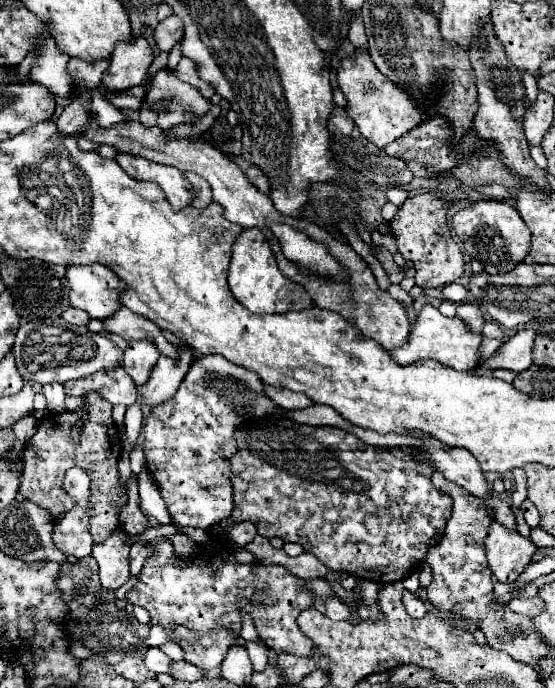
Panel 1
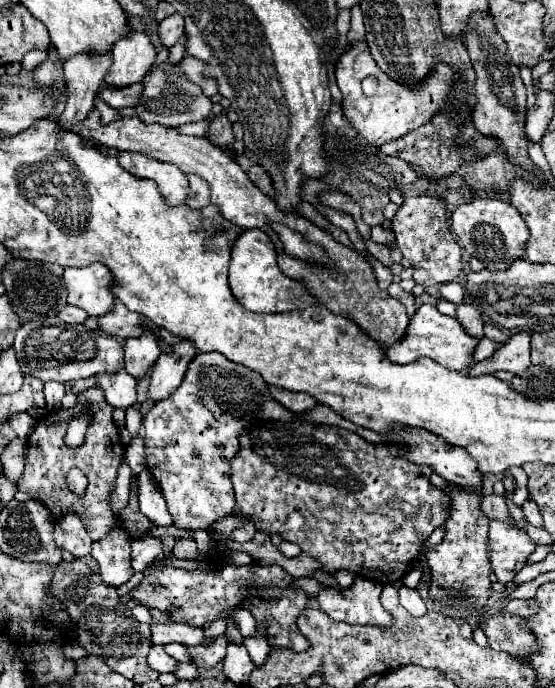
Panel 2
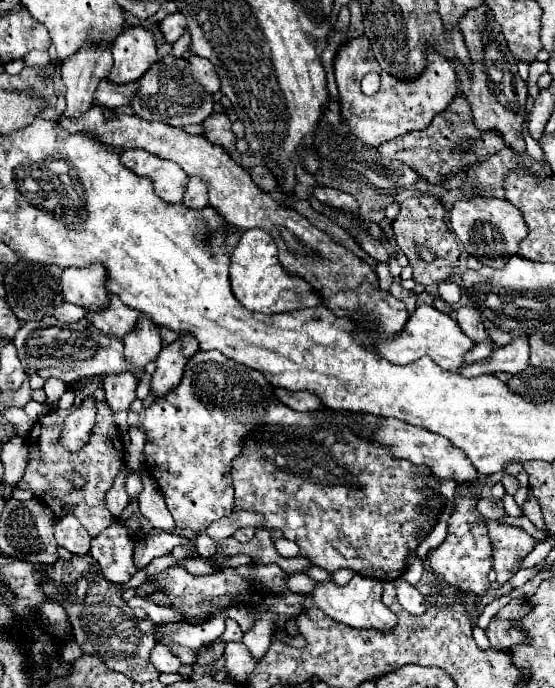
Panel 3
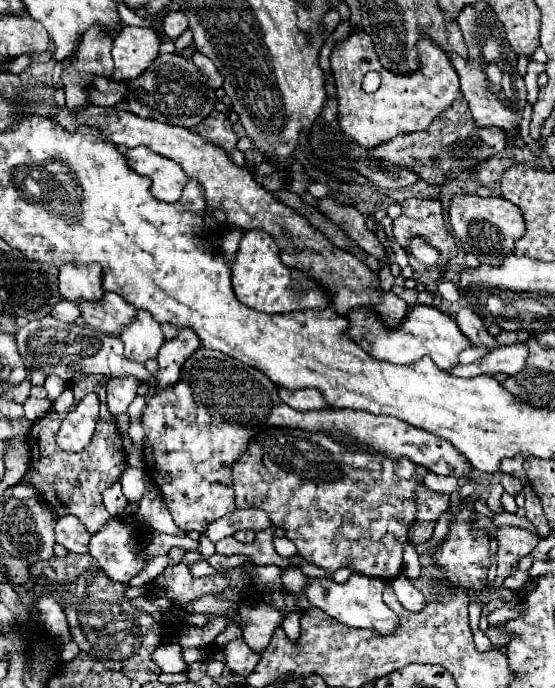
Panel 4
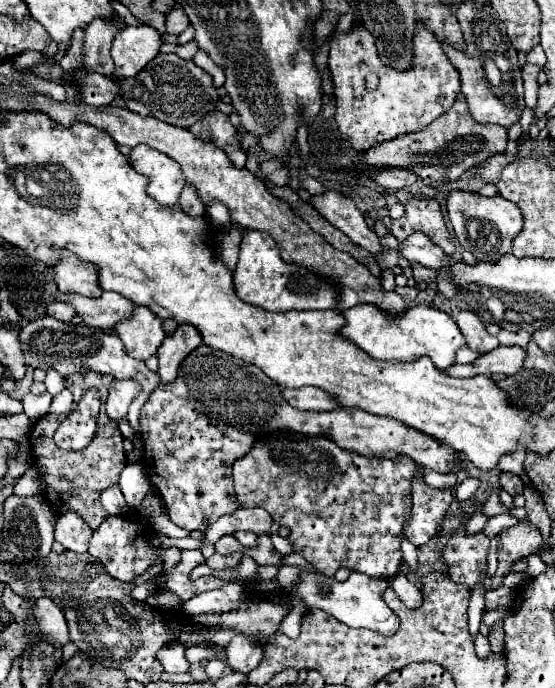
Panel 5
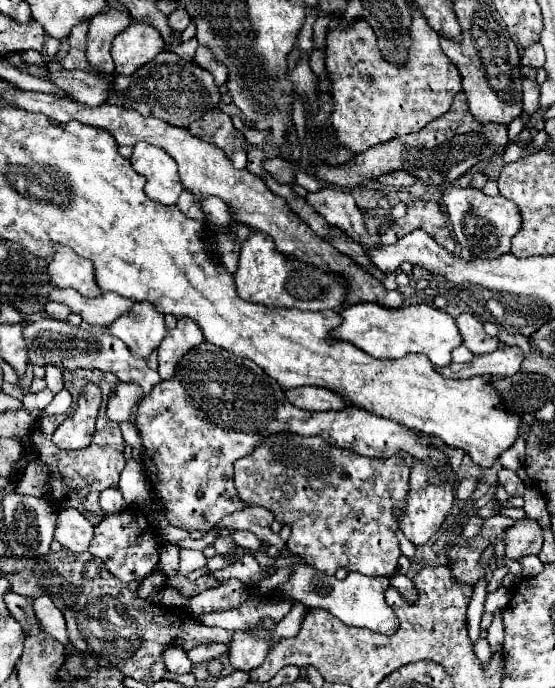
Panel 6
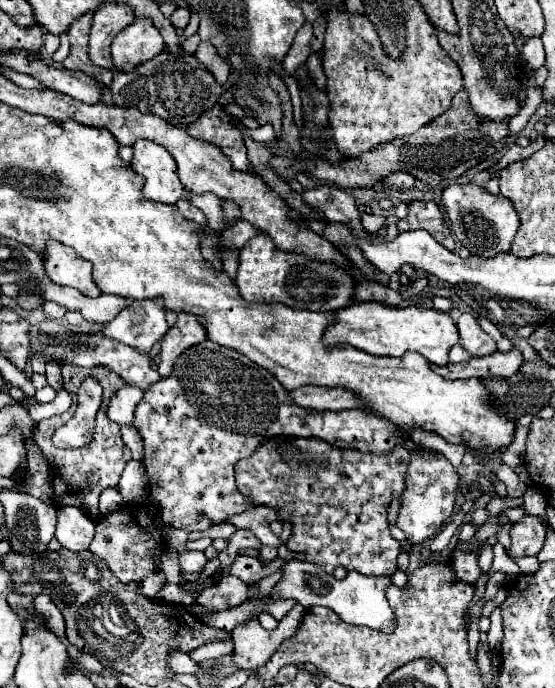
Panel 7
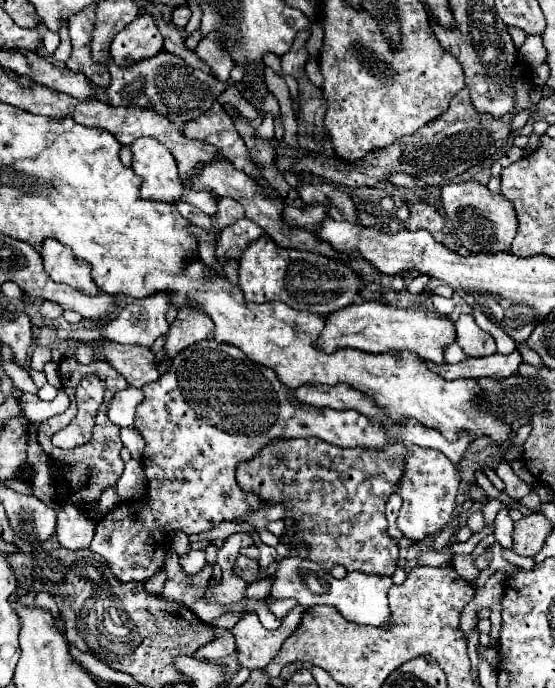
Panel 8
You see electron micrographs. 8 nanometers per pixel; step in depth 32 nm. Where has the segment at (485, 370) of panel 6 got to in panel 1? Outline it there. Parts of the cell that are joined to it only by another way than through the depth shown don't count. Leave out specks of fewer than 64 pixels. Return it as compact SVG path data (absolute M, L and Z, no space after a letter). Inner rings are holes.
M530 328L520 330L518 334L514 334L512 338L508 338L498 350L496 354L486 360L480 362L474 370L470 370L472 374L492 374L498 368L510 370L514 374L524 372L530 364L532 364L532 346L534 346L534 336L536 332Z

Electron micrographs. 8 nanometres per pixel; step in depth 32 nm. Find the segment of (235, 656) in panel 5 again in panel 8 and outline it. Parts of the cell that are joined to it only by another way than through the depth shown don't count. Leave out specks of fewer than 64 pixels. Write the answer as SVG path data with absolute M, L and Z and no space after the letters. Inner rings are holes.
M246 612L232 628L236 638L238 662L248 668L266 668L280 650L280 644L288 638L284 630L266 630L254 612Z

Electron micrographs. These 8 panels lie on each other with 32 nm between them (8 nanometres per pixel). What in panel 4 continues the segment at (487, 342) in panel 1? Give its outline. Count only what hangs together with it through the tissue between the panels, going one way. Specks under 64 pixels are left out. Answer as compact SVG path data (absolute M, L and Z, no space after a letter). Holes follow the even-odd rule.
M466 348L458 354L458 360L460 360L460 364L470 364L470 362L476 362L478 358L482 358L484 354L488 354L486 348Z

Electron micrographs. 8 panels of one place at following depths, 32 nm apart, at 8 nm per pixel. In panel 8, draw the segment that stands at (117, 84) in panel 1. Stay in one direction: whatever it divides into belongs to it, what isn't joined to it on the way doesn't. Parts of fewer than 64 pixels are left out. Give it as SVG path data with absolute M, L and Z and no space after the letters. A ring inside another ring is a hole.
M148 14L136 16L136 20L132 20L124 30L120 30L110 44L110 54L114 62L120 62L120 66L128 66L136 60L150 58L160 50L162 36L154 18Z

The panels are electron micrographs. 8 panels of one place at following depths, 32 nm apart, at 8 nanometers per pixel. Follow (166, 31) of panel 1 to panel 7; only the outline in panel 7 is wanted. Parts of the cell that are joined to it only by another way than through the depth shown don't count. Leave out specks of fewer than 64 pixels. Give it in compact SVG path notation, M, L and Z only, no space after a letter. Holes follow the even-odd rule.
M176 8L174 10L174 14L170 16L170 22L176 26L176 28L186 28L186 24L188 24L188 20L190 20L190 10L188 8Z

